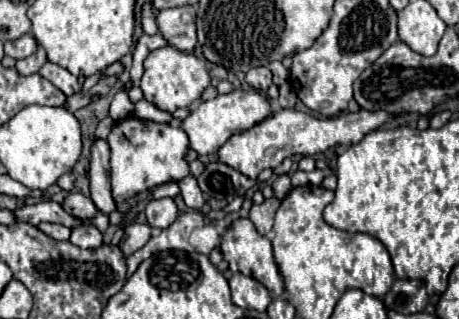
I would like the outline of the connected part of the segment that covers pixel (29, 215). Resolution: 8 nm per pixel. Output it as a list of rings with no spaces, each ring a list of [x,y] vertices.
[[[52,200],[34,204],[34,206],[24,206],[24,208],[16,210],[16,218],[22,220],[22,222],[30,222],[30,224],[56,222],[56,224],[64,224],[68,228],[84,224],[84,220],[70,216],[58,202],[52,202]]]

